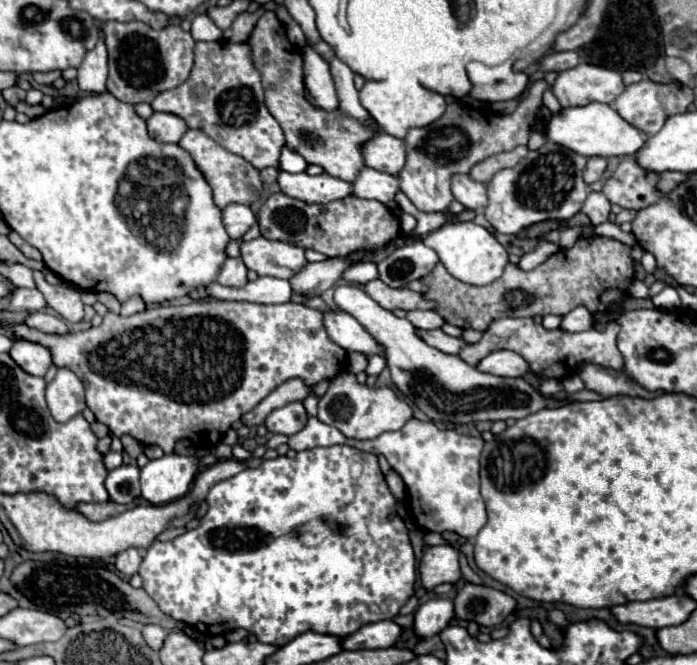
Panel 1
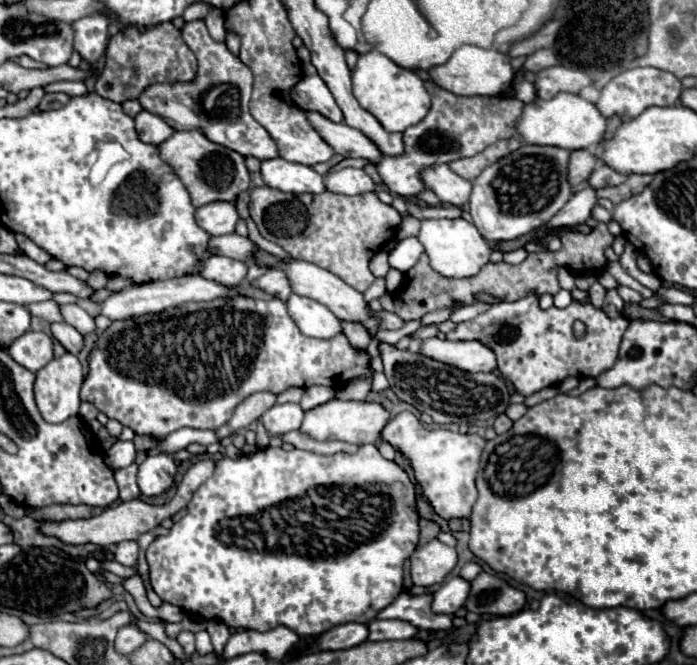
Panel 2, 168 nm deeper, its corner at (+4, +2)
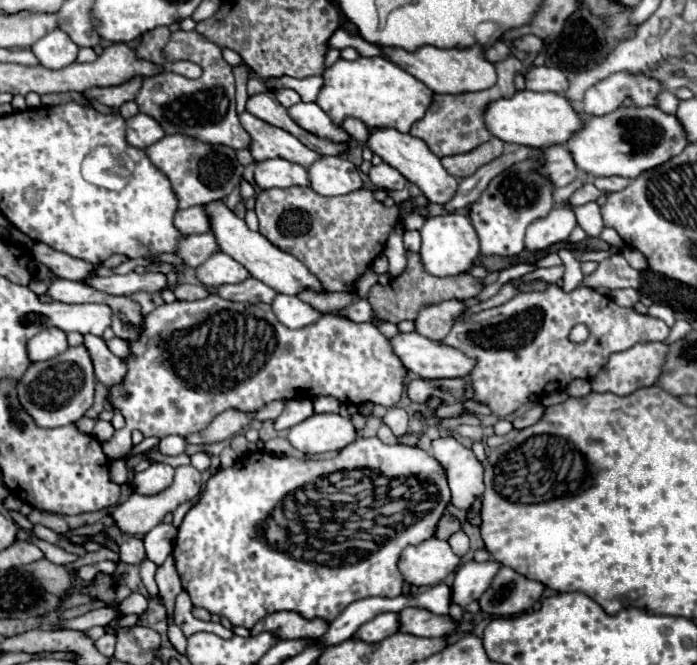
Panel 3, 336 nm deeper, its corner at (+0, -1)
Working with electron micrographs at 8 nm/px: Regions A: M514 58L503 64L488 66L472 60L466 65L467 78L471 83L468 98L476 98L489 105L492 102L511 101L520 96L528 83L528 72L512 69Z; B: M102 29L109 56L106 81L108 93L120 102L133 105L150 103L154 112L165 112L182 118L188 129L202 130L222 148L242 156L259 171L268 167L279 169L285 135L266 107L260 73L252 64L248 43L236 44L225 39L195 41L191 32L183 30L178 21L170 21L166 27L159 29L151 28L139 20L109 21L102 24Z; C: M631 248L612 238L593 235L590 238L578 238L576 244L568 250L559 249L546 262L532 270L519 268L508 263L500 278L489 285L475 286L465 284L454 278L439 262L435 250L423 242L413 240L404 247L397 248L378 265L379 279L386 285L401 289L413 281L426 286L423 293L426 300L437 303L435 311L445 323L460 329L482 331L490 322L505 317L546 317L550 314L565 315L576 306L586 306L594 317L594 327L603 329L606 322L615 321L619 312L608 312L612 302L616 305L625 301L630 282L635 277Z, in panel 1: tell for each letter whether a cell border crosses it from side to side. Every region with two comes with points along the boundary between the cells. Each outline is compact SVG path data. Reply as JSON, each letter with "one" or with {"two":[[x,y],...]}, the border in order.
{"A":"one","B":{"two":[[196,41],[193,48],[193,65],[187,78],[176,87],[162,91],[150,103]]},"C":{"two":[[438,261],[429,272],[418,280]]}}

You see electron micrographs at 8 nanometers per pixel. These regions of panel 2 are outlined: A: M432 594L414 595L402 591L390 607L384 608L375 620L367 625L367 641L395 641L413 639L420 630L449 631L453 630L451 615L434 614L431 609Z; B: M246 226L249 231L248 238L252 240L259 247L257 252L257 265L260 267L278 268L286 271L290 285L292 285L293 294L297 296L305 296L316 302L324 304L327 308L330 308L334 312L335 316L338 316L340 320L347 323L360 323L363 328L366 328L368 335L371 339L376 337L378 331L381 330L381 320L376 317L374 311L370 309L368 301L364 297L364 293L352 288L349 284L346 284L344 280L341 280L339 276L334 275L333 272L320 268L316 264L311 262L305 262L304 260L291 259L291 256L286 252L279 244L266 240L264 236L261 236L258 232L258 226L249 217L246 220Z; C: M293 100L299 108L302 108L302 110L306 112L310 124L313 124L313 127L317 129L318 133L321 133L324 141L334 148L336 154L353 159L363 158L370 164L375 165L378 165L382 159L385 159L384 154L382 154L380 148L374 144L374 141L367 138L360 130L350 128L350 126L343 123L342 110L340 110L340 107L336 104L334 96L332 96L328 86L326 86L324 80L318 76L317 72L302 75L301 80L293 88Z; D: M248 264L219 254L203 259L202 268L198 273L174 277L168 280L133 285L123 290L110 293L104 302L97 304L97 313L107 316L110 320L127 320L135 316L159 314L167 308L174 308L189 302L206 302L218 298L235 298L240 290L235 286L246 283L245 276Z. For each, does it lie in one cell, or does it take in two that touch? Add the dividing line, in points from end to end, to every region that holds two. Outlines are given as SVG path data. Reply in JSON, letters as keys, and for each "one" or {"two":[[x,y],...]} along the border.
{"A":{"two":[[377,617],[403,619],[419,628]]},"B":{"two":[[259,249],[268,251],[284,260],[290,259]]},"C":{"two":[[306,112],[310,110],[317,111],[328,119],[342,122]]},"D":{"two":[[196,273],[215,281],[234,287]]}}

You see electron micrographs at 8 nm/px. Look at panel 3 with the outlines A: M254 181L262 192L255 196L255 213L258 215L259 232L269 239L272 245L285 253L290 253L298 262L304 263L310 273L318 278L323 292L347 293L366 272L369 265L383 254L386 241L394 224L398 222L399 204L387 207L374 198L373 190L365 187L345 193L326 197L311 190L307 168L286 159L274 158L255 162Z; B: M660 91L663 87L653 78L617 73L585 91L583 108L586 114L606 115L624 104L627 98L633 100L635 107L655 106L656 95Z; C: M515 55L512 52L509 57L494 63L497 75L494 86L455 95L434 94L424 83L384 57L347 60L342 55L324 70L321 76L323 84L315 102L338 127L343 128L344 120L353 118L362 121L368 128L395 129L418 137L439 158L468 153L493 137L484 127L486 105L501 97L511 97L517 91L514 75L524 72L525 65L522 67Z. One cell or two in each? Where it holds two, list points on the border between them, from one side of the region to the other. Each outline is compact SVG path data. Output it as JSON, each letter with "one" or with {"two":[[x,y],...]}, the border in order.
{"A":{"two":[[308,186],[293,185],[262,190]]},"B":"one","C":{"two":[[434,94],[425,112],[410,127],[409,132]]}}

